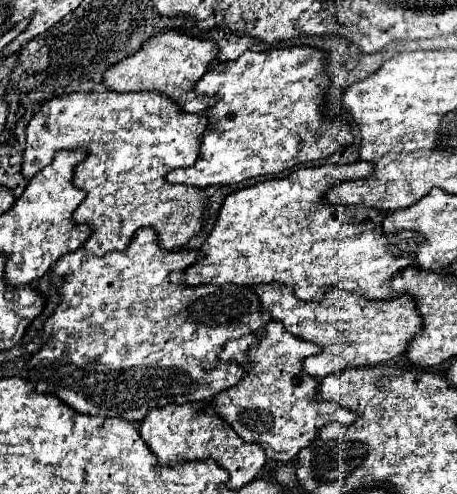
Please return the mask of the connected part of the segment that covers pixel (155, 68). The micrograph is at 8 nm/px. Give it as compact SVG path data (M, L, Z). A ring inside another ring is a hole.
M172 29L144 43L144 49L140 49L140 53L134 53L132 57L120 61L120 65L108 69L108 73L104 73L104 85L108 85L112 91L144 91L144 89L158 91L174 99L186 113L204 113L204 109L216 105L220 97L198 95L194 87L200 81L200 77L208 71L208 67L214 65L216 59L218 59L216 41L198 39L178 29Z

